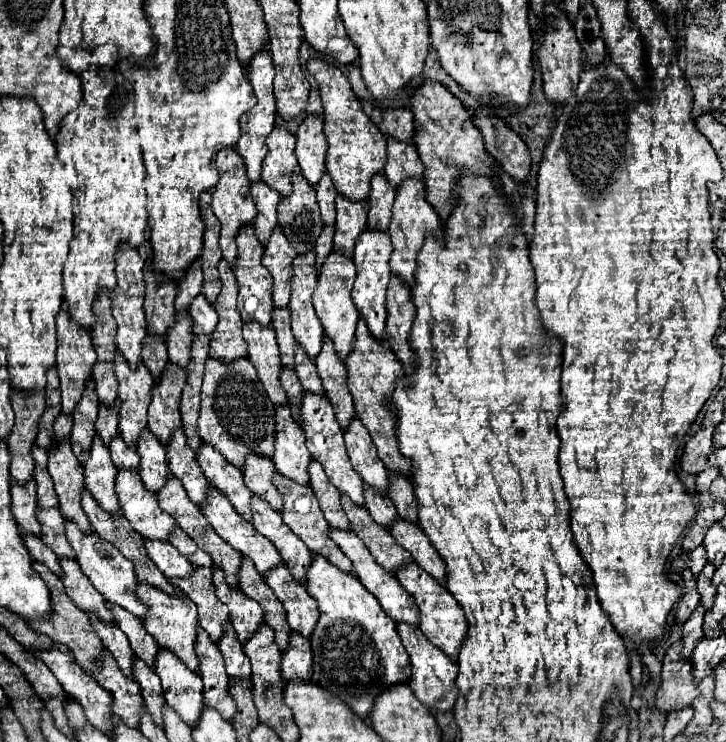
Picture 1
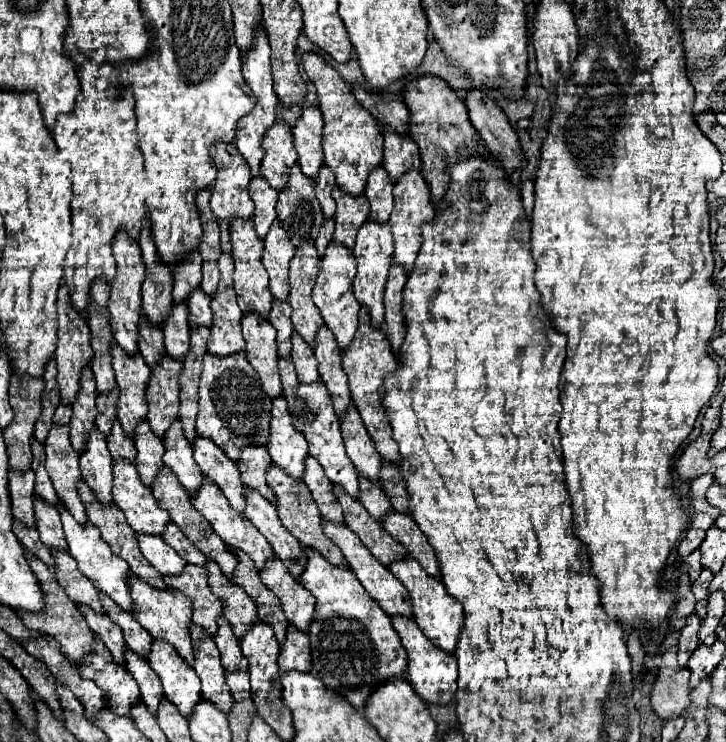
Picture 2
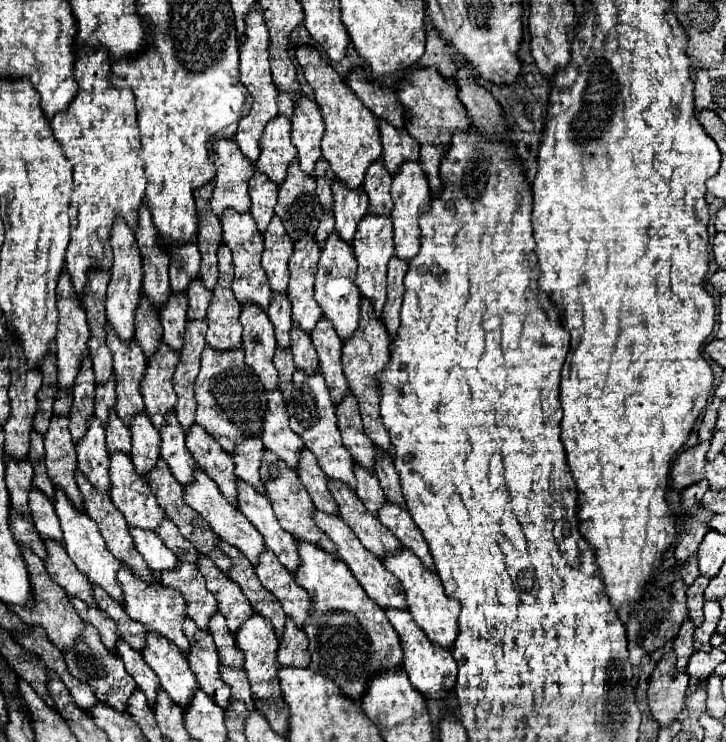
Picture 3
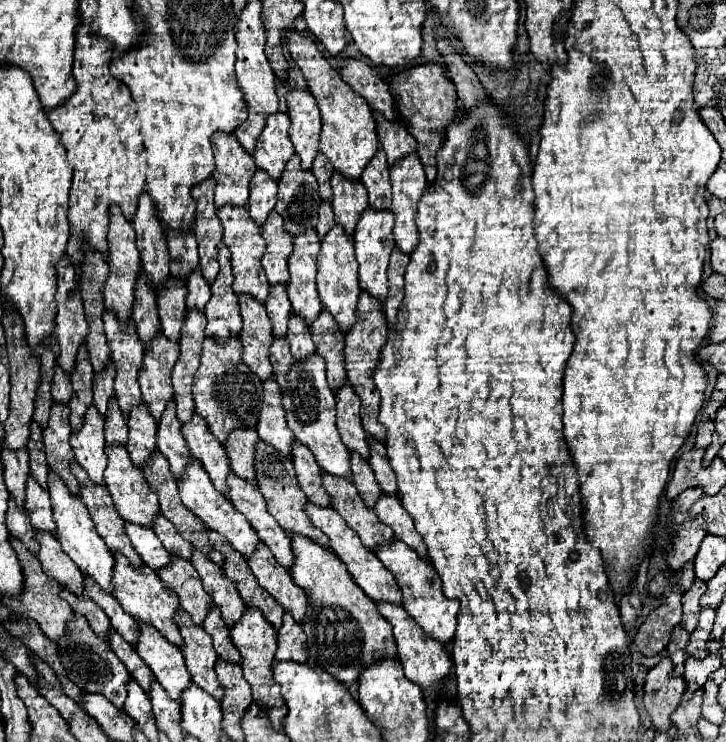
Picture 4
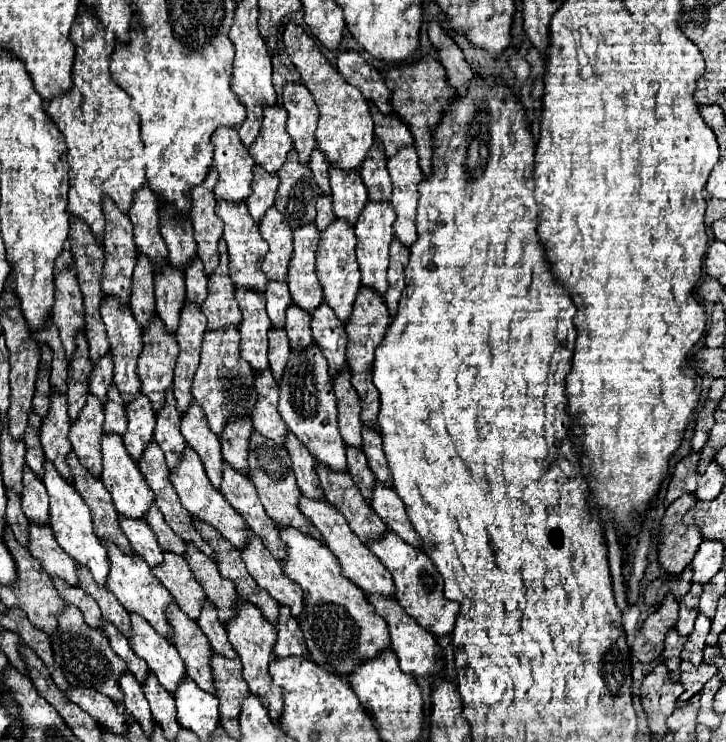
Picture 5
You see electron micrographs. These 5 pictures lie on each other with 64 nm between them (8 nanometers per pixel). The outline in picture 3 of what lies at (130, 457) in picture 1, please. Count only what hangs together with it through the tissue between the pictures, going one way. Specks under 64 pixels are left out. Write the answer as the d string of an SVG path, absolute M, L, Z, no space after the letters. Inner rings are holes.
M114 408L110 410L110 416L108 416L106 444L108 444L108 450L110 450L110 452L124 452L124 454L130 454L130 450L132 450L130 428L122 424L122 420L116 416Z

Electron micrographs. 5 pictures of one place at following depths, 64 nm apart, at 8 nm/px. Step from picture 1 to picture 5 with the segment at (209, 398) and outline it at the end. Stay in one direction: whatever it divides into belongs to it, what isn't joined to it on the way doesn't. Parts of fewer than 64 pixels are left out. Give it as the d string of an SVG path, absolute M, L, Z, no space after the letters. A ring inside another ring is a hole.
M238 328L206 332L202 340L202 360L192 382L192 396L202 406L210 430L220 436L232 418L252 418L258 392L254 388L256 374L248 362L240 358Z

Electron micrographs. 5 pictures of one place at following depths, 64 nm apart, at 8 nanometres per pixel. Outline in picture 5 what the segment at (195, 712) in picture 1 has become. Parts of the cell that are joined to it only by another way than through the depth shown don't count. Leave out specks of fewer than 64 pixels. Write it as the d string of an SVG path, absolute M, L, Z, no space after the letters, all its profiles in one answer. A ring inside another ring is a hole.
M132 614L132 630L134 630L134 636L130 638L132 650L148 662L150 670L156 674L164 690L174 694L178 684L186 676L184 662L176 646L162 638L146 620L142 620L136 614Z

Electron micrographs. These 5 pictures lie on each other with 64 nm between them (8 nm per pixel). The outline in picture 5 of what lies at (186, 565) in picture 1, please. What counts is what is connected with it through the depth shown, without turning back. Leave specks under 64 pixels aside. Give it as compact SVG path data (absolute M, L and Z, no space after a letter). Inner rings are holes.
M120 518L120 526L124 530L124 534L130 540L132 550L142 556L148 566L158 566L162 564L164 552L158 544L158 540L154 538L154 532L150 530L150 526L146 524L146 520L130 520L130 518Z

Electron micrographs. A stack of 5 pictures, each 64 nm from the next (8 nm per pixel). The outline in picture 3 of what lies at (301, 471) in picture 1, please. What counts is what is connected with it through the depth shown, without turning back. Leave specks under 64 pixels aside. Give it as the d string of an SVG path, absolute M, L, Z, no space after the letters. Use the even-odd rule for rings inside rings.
M280 390L268 392L268 410L266 410L266 422L264 422L262 432L264 432L262 436L264 448L274 452L292 470L298 470L304 442L288 426L288 412L286 412L286 404Z

